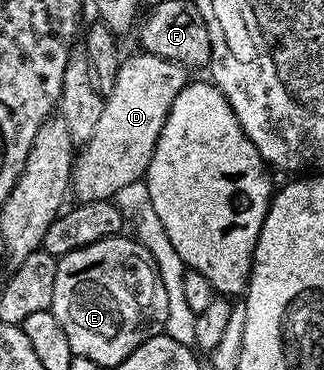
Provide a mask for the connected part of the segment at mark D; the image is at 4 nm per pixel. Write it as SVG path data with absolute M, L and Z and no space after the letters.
M137 51L137 54L135 54L134 57L126 56L124 60L122 60L121 66L119 67L119 75L115 75L115 87L111 87L111 91L105 97L103 115L99 115L99 123L95 126L95 135L91 135L91 139L84 142L84 144L80 146L79 152L76 154L73 163L71 193L72 196L77 196L76 200L78 202L107 201L116 198L119 187L127 187L127 183L135 183L136 181L142 180L142 178L144 178L146 171L149 170L151 155L155 151L159 135L163 131L163 123L171 111L171 105L175 103L175 97L179 95L179 91L183 91L183 87L187 84L187 76L185 77L185 72L187 72L187 69L186 66L182 64L182 62L159 59L155 55L151 55L150 53L146 53L144 51Z

